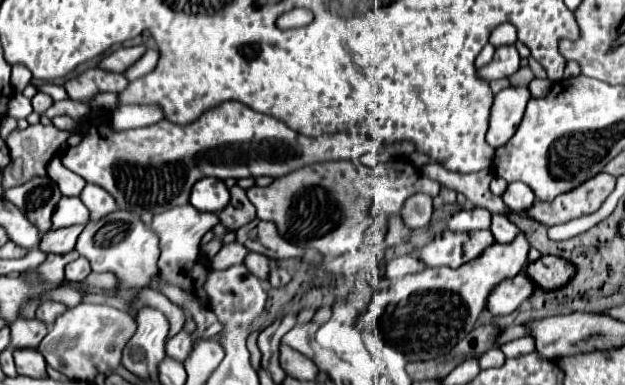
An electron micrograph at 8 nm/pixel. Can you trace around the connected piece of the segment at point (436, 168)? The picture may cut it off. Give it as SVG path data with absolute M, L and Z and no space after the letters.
M427 164L421 170L425 176L437 180L439 184L461 192L467 196L469 202L473 202L475 206L487 208L489 212L499 212L499 214L511 214L511 210L503 204L501 196L495 196L489 190L489 182L493 180L493 172L491 170L481 170L481 172L471 172L471 174L457 174L457 172L449 172L439 164Z

